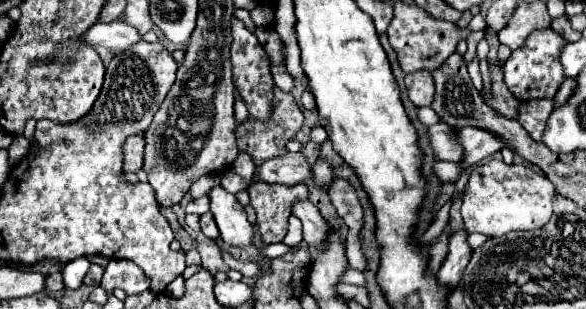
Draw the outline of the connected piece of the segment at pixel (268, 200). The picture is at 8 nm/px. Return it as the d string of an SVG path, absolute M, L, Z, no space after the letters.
M264 181L252 183L250 205L256 209L256 225L260 229L262 241L278 243L288 233L288 217L296 201L308 199L308 185L300 183L294 187L270 185Z

